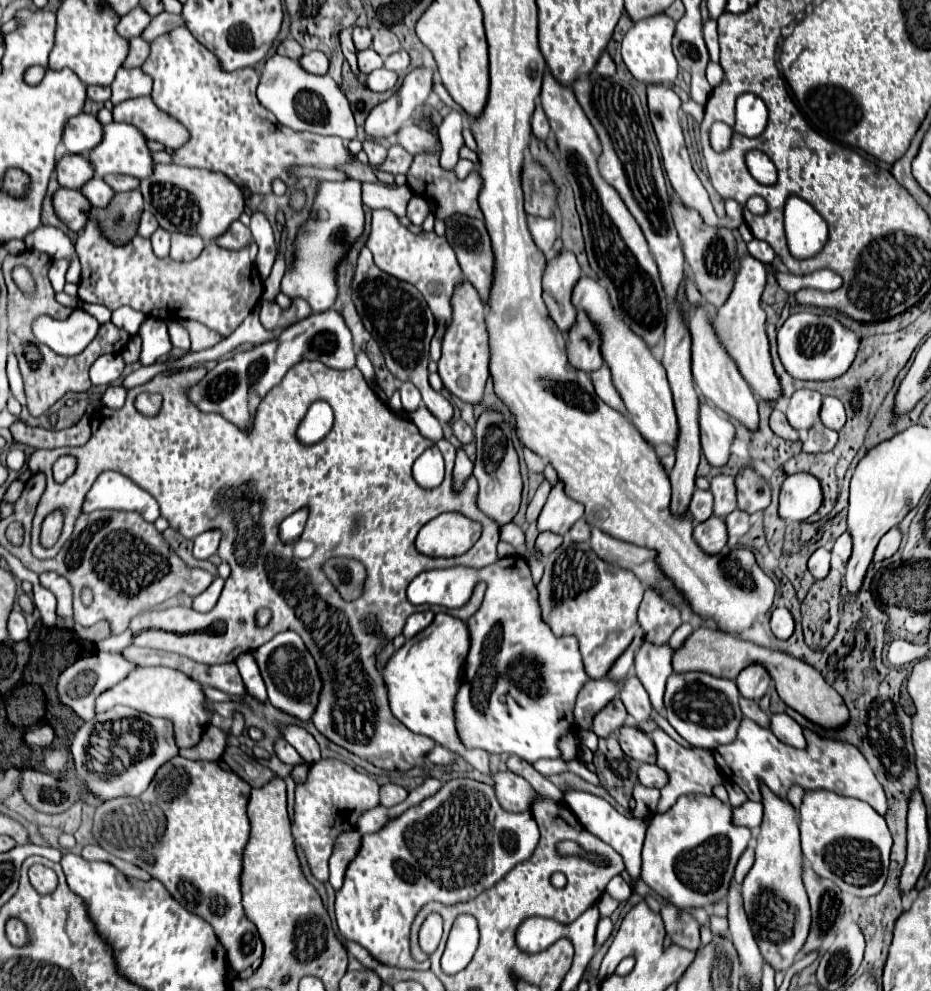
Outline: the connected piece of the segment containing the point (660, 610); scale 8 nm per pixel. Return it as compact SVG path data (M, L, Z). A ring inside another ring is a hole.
M645 588L645 598L639 606L639 624L645 630L645 638L655 644L665 644L673 630L681 624L681 612L667 600L659 598L657 590Z

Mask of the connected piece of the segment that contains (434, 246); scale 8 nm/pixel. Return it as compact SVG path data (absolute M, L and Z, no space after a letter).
M373 210L367 248L373 252L373 260L383 272L415 284L415 288L425 296L437 320L437 332L431 340L431 356L433 360L439 360L443 334L451 324L451 298L455 294L455 286L463 282L463 272L451 244L447 242L445 236L437 236L435 232L425 232L425 230L421 234L409 232L405 226L399 224L397 216L389 210Z

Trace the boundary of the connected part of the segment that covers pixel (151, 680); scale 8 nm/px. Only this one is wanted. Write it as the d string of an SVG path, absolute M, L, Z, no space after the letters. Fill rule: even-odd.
M165 666L135 668L123 682L109 688L107 692L103 692L97 698L95 710L103 712L103 710L109 710L115 704L131 706L131 708L135 708L139 712L145 712L149 716L169 718L175 726L175 738L179 742L179 748L197 746L205 726L211 720L211 714L205 710L207 708L207 698L203 694L201 684L195 682L193 678L189 678L187 674L183 674L175 668L165 668ZM189 726L191 726L191 734L189 734Z

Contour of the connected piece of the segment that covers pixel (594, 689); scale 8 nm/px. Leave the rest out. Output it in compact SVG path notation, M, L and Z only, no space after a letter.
M591 680L583 686L575 704L575 718L581 730L591 730L595 714L619 692L619 684L609 680Z

